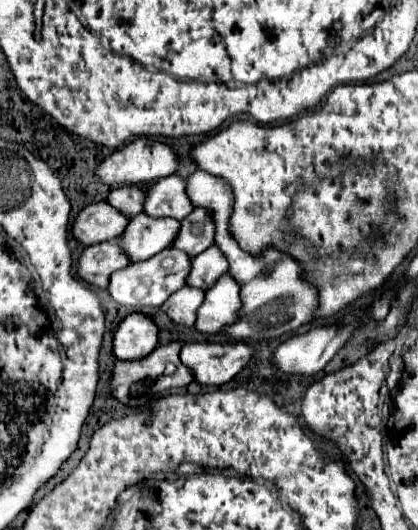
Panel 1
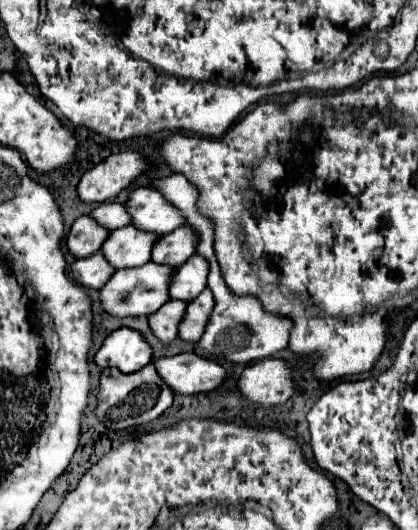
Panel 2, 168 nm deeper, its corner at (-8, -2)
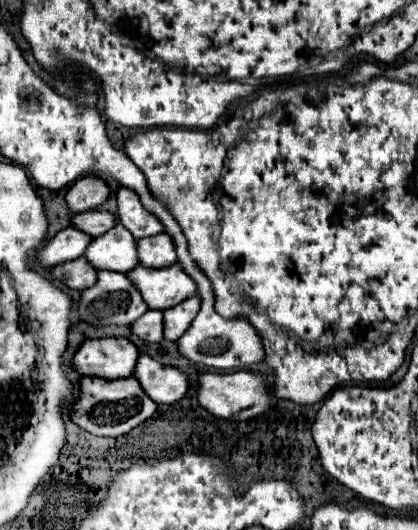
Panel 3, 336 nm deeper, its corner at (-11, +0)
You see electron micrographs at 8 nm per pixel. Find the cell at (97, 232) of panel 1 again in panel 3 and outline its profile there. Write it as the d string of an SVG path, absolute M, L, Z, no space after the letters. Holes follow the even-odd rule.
M68 226L62 232L58 232L42 248L42 252L38 252L38 260L42 266L56 266L56 264L62 264L68 260L76 260L84 254L90 240L92 240L90 234L84 234L82 230Z

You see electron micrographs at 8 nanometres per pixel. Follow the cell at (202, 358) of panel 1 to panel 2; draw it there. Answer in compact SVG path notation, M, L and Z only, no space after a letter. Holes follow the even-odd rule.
M189 352L171 358L157 358L153 360L153 366L173 394L183 396L211 392L225 380L225 370L217 362Z

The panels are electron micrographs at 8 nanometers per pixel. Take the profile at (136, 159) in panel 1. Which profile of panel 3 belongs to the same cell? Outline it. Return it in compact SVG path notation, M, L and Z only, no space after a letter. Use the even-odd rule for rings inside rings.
M84 176L72 184L66 194L66 202L72 212L94 210L110 196L110 186L98 176Z

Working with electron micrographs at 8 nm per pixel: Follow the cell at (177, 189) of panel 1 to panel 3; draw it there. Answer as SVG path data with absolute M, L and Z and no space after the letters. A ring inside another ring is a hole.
M128 188L118 190L118 218L136 240L164 232L164 224L158 218L152 218L140 204L138 194Z

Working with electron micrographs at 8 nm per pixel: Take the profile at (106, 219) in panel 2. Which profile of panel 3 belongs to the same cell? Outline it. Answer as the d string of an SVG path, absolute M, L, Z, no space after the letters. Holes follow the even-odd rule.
M88 210L88 212L80 212L72 218L72 226L76 226L78 230L82 230L94 238L108 232L114 224L116 224L114 214L110 214L106 210Z

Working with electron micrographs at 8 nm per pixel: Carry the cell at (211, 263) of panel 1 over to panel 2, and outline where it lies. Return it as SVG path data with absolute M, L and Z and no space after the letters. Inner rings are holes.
M191 256L183 266L179 266L169 282L169 298L189 302L205 290L205 276L209 274L209 264L201 256Z

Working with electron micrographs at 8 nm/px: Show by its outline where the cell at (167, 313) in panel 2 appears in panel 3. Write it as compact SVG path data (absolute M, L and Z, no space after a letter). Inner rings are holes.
M148 310L136 322L132 322L132 330L138 338L146 342L160 342L164 338L164 312L162 310Z

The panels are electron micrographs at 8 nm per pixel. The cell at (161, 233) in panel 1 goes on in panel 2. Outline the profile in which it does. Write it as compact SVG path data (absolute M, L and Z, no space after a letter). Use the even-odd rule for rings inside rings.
M129 224L127 228L109 232L101 246L101 254L113 268L137 268L149 262L149 248L153 248L153 240L157 240L157 236L137 232Z

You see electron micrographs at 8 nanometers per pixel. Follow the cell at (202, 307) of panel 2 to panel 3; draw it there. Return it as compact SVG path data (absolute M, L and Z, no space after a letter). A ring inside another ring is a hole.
M200 296L186 298L174 308L164 310L164 338L166 340L176 340L184 330L188 330L188 322L196 318L196 310L200 310Z

